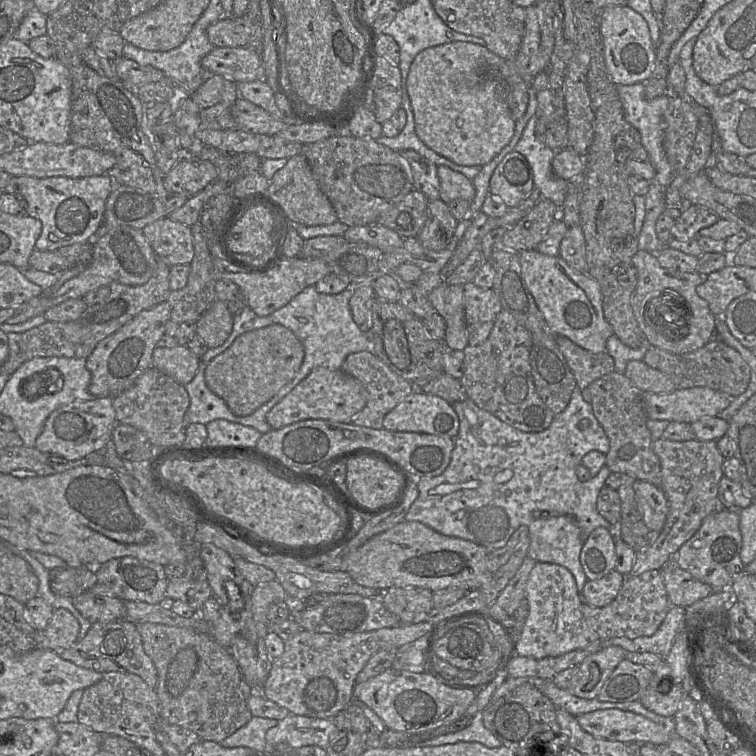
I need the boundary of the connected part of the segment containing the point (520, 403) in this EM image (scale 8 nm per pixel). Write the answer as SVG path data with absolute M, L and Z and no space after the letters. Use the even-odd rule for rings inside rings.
M501 310L487 340L478 346L468 345L464 348L465 371L459 381L468 399L472 400L479 408L521 431L541 432L550 426L556 415L536 392L530 364L531 345L530 332L508 311Z

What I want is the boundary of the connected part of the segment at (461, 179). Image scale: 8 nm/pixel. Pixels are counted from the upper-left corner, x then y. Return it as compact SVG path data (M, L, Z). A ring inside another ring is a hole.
M437 166L440 182L440 200L449 202L462 199L469 203L474 199L475 189L471 180L463 174L453 171L446 166Z

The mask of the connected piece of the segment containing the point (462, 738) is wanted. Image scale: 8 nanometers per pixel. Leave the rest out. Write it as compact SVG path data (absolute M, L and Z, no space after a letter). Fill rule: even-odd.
M477 712L471 718L467 727L456 732L431 738L419 746L439 746L455 744L457 742L479 742L488 748L499 748L503 745L502 742L484 726L482 712Z

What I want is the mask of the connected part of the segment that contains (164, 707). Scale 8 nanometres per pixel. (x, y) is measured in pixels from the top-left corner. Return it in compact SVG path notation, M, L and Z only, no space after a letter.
M144 623L137 627L144 651L157 670L158 682L155 691L159 699L160 721L188 728L201 740L218 743L248 723L253 715L248 709L247 701L256 690L245 681L229 649L220 646L210 635L187 628L155 623Z

